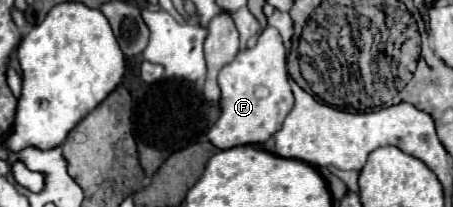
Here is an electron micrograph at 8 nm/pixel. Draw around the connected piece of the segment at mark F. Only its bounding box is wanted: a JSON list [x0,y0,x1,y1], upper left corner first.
[208,27,294,149]

